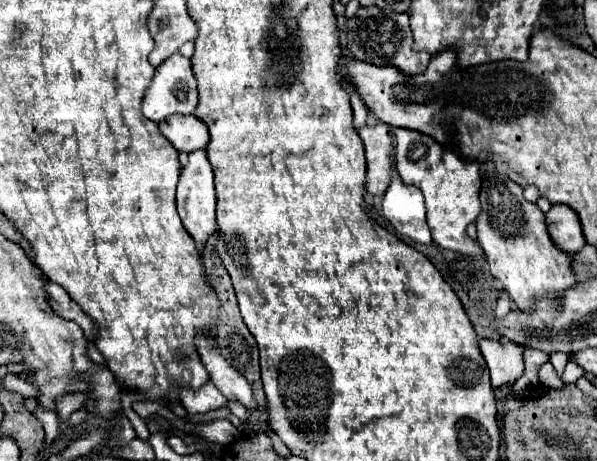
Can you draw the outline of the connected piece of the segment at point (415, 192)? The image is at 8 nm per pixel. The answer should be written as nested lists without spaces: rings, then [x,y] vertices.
[[[392,170],[392,184],[384,194],[382,202],[384,218],[402,236],[408,236],[420,244],[430,244],[430,228],[426,224],[424,196],[416,186],[406,186]]]

